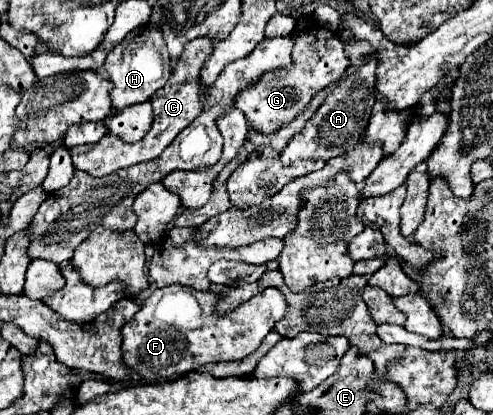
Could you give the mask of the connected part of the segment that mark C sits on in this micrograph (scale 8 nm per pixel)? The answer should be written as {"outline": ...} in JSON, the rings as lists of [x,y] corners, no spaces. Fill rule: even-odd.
{"outline":[[[193,39],[185,45],[185,51],[181,53],[181,57],[177,59],[171,79],[165,83],[165,87],[161,87],[153,99],[153,125],[149,129],[149,133],[137,141],[137,143],[125,143],[115,135],[105,135],[101,141],[97,143],[87,143],[87,145],[77,145],[71,147],[69,153],[73,157],[73,165],[75,169],[87,171],[93,177],[103,177],[109,175],[121,167],[131,167],[135,163],[143,163],[143,161],[151,161],[155,157],[159,157],[163,153],[163,149],[195,119],[201,115],[203,109],[203,95],[205,95],[205,85],[199,79],[201,67],[203,63],[211,57],[213,51],[213,43],[215,39]]]}

